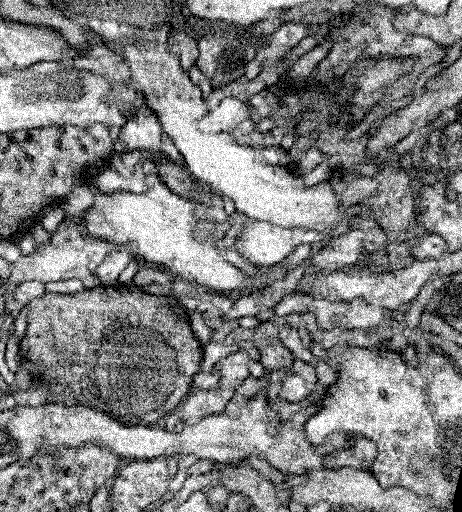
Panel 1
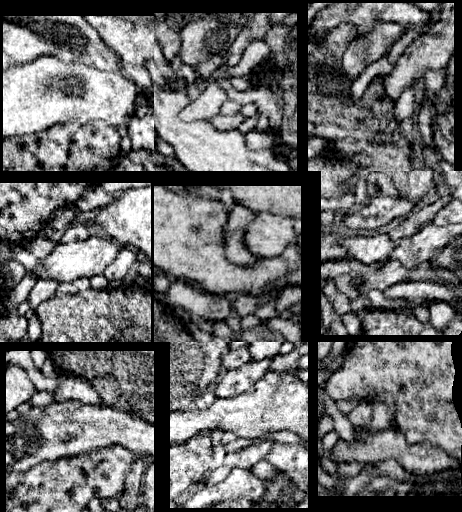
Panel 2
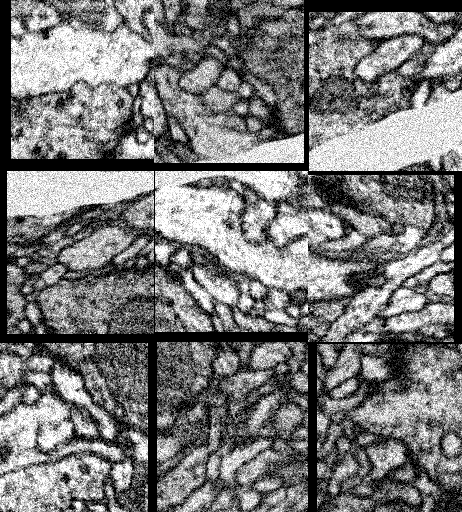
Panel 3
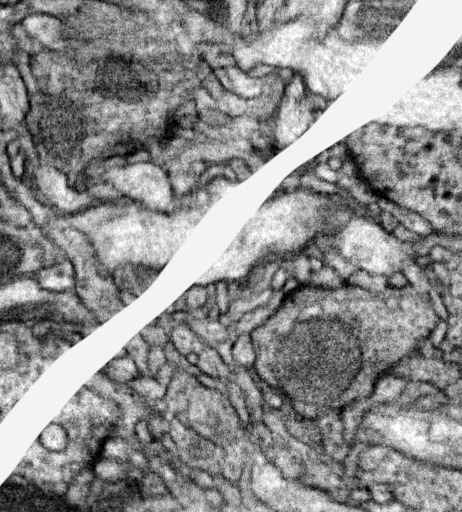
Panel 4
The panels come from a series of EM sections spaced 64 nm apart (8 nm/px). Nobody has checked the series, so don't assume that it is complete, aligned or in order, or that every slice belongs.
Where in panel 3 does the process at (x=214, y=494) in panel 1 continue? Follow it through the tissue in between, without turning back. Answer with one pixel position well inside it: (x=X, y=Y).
(x=264, y=486)

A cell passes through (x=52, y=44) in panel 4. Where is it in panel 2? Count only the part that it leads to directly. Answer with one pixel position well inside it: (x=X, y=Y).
(x=364, y=51)

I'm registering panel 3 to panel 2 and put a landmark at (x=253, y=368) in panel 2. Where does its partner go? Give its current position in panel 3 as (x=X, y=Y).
(x=243, y=382)

